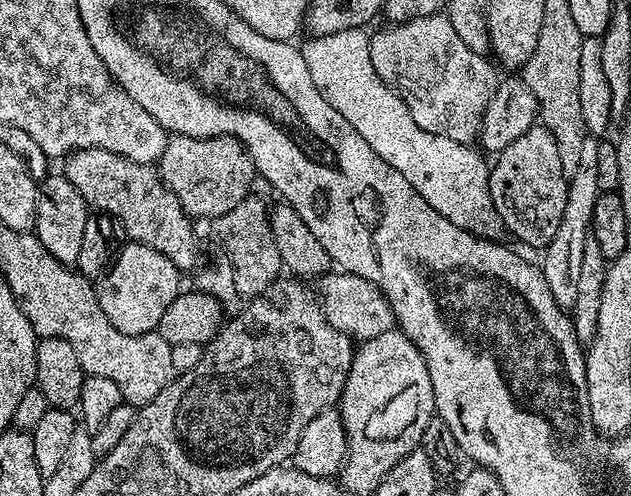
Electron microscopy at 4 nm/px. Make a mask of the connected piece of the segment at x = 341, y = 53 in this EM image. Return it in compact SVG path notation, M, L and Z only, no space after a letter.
M361 28L337 30L337 34L311 36L308 41L302 53L305 66L309 66L313 86L317 86L317 90L321 90L321 98L325 98L325 102L329 102L329 106L333 106L333 110L337 110L337 114L341 114L341 118L345 118L345 122L349 122L349 126L357 130L365 142L369 142L369 147L385 158L393 170L405 174L413 190L417 190L417 194L421 194L421 198L425 198L425 202L429 202L437 214L445 214L449 222L461 226L466 232L486 234L491 238L502 237L499 235L505 232L503 219L497 214L489 194L491 169L488 157L478 147L458 144L453 142L453 138L445 138L441 134L429 134L429 130L421 130L421 126L413 122L409 106L405 106L398 92L379 77L377 70L373 70L373 62L369 58L371 41L368 33Z

